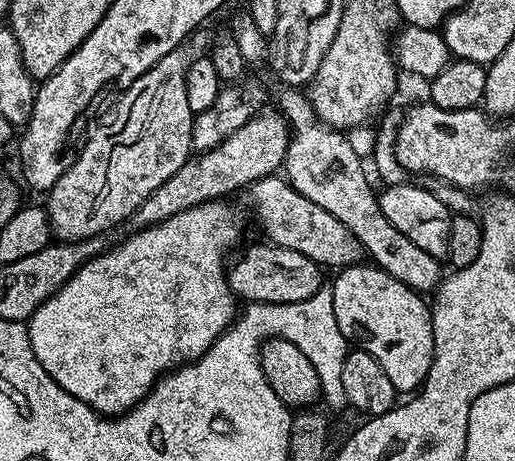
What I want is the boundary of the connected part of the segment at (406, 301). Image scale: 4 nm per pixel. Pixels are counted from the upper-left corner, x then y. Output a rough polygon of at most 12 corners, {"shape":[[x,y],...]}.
{"shape":[[374,263],[329,285],[344,342],[414,394],[433,363],[428,302]]}

